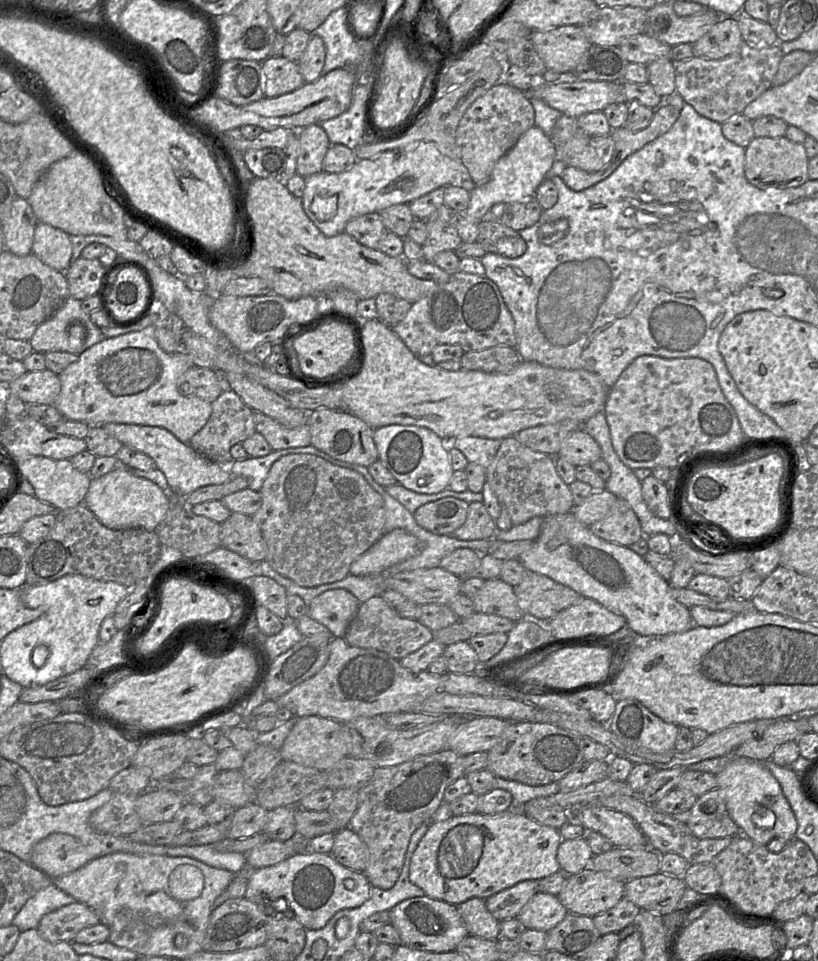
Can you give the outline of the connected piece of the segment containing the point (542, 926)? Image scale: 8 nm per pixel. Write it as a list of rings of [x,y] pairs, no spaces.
[[[538,891],[520,910],[517,918],[526,929],[549,932],[567,915],[557,895]]]

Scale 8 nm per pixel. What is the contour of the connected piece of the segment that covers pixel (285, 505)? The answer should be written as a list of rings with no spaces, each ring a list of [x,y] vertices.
[[[288,454],[271,466],[259,491],[261,507],[252,516],[267,547],[265,561],[280,575],[301,587],[316,587],[344,579],[351,564],[383,535],[383,498],[357,471],[335,466],[313,454]]]

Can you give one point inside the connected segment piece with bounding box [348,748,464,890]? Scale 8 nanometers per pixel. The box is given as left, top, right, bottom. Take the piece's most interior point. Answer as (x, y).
(398, 799)

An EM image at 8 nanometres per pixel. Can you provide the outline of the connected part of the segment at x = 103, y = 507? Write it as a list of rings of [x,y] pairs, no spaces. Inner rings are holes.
[[[117,464],[105,475],[91,478],[84,504],[109,529],[155,531],[170,509],[170,494],[150,480],[133,475],[129,467]]]

